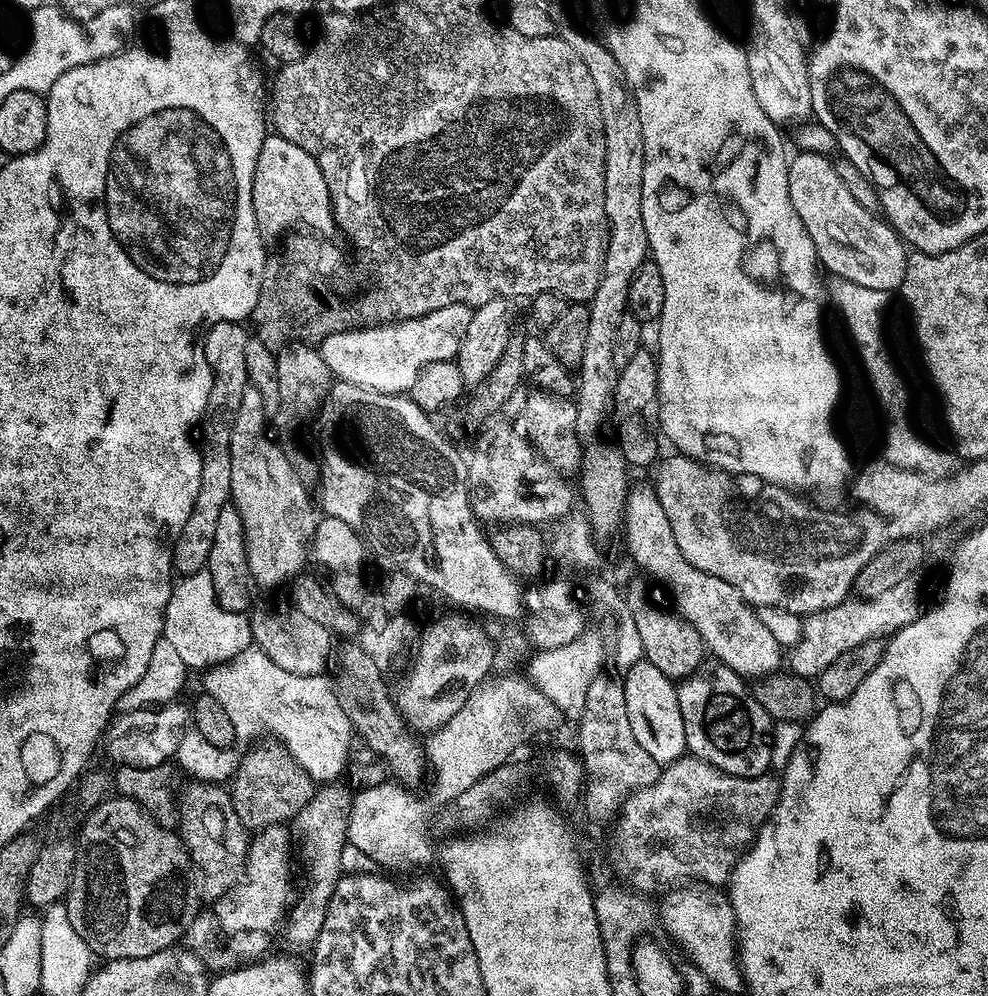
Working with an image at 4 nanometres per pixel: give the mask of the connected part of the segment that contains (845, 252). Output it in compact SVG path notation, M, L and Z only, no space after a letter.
M814 152L797 153L789 161L787 172L787 186L790 189L790 200L794 210L806 226L811 241L814 242L816 255L821 265L834 273L837 279L852 281L860 286L869 287L872 290L882 290L891 293L897 291L905 277L906 262L909 251L907 245L893 230L891 224L882 219L877 213L863 208L851 195L850 190L838 177L835 163L827 156Z

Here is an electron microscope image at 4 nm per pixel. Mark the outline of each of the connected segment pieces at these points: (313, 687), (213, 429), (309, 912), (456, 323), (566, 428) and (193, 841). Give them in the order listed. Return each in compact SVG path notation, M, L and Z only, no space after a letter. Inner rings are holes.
M253 644L246 650L225 663L218 663L215 666L203 671L203 691L215 698L221 708L221 713L232 726L235 736L240 740L252 739L256 732L268 730L280 739L285 748L294 759L303 767L306 764L306 736L326 740L330 738L330 722L340 722L340 718L334 718L334 702L332 693L335 692L333 685L328 685L329 677L322 675L296 675L288 670L283 670L270 658L265 651Z
M223 320L213 324L202 336L206 362L212 371L212 385L202 421L202 429L204 428L202 482L198 486L194 510L190 510L190 518L186 518L186 526L182 526L182 534L172 546L172 566L180 576L189 576L207 569L210 546L214 546L218 517L232 499L230 434L232 423L238 414L238 406L242 406L242 394L246 394L250 387L246 374L246 342L249 339L249 329L238 320Z
M343 782L323 783L310 802L296 817L296 822L302 825L304 844L310 856L310 884L308 902L304 903L302 914L291 920L288 926L288 936L296 944L315 943L325 921L325 910L333 896L334 888L343 875L341 862L342 850L348 843L349 818L352 814L354 792Z
M451 304L442 306L442 310L434 310L417 320L402 320L377 324L367 328L354 328L351 332L330 334L318 345L320 356L325 360L326 366L332 371L337 381L345 380L370 390L385 392L391 396L407 393L414 384L414 378L421 369L430 362L443 360L455 361L460 355L460 343L466 334L466 326L470 326L473 309L467 304Z
M543 390L531 393L533 396L524 404L520 417L514 421L516 434L536 452L539 459L548 464L558 476L572 478L579 473L583 446L579 442L575 399Z
M196 782L192 785L194 786L185 794L184 801L181 804L179 801L178 804L178 835L184 841L188 857L203 877L200 895L205 901L211 902L226 894L226 890L230 890L241 880L248 858L250 832L238 818L227 787L219 783L209 783L205 786Z

